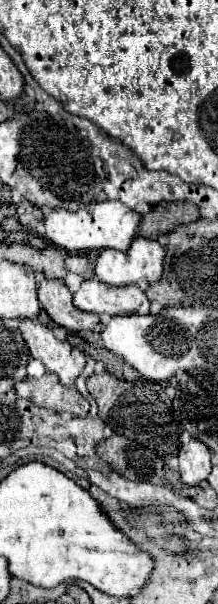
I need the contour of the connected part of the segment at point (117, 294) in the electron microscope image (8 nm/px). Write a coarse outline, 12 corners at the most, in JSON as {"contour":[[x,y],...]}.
{"contour":[[82,281],[74,307],[88,313],[146,315],[138,285]]}

